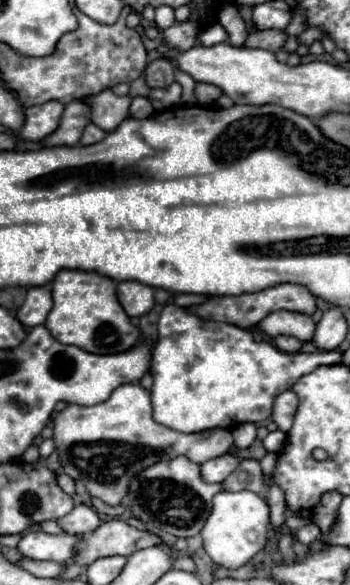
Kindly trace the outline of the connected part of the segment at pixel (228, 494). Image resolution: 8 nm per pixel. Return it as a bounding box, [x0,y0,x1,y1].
[202,489,270,569]

